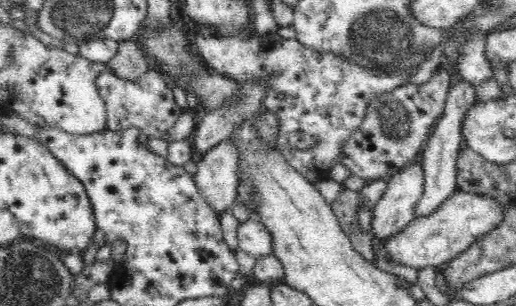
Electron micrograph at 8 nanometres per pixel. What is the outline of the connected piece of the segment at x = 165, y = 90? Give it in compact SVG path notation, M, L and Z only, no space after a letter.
M151 63L148 72L140 76L136 82L118 78L109 67L98 74L94 82L100 98L105 102L107 128L110 130L138 128L142 133L139 140L147 148L149 138L165 140L168 129L172 128L174 122L184 114L184 110L174 100L172 86L168 85L165 77Z

